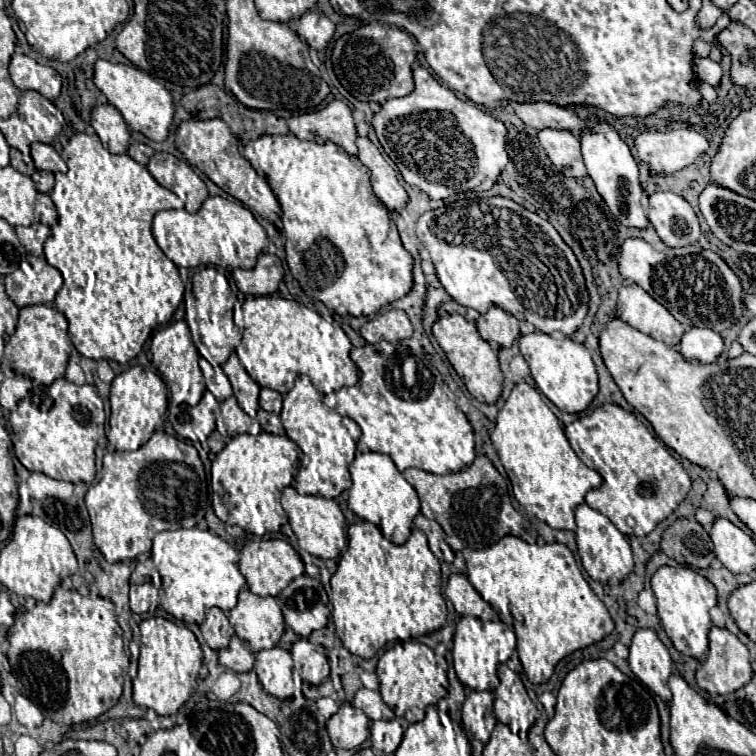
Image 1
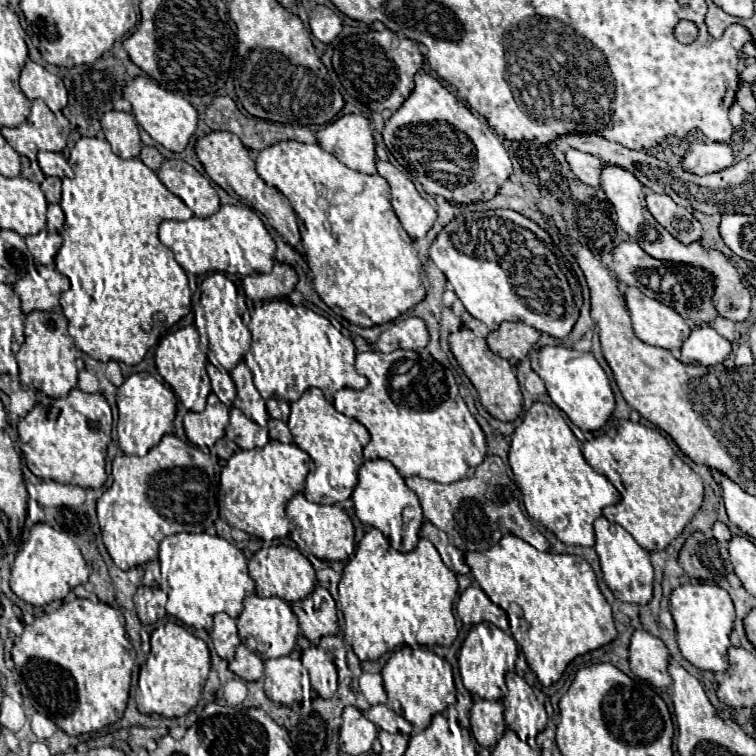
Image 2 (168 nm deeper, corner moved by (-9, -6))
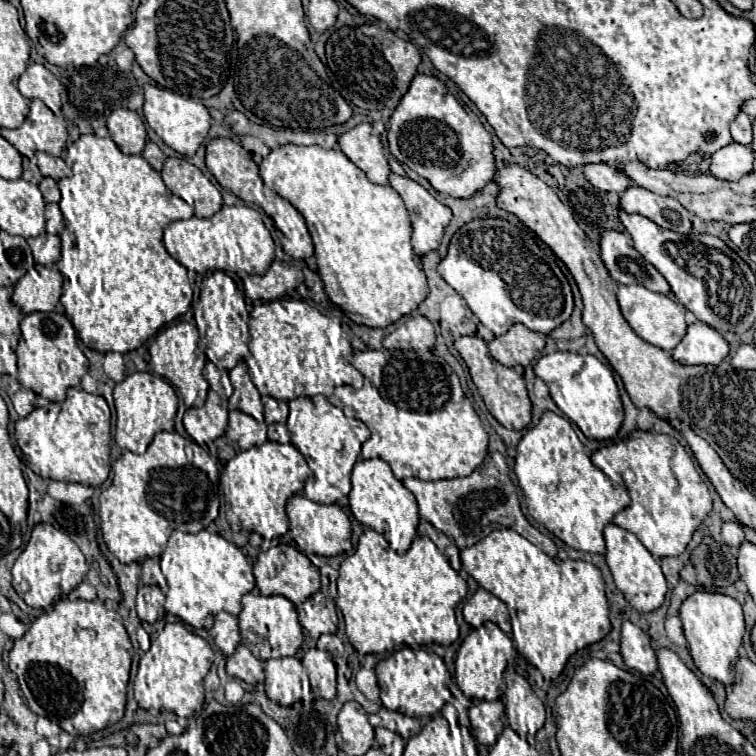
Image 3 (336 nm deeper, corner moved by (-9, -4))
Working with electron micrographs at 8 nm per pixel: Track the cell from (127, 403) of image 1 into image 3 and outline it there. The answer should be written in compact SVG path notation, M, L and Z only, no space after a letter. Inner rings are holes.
M132 373L114 387L116 405L116 433L114 439L122 449L144 453L150 441L160 431L174 431L174 417L178 397L168 381L154 373Z

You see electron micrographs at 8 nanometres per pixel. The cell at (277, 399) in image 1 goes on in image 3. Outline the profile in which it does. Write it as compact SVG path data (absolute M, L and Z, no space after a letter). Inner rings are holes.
M262 397L262 405L264 405L264 421L267 425L287 421L289 414L287 402L278 401L272 397Z

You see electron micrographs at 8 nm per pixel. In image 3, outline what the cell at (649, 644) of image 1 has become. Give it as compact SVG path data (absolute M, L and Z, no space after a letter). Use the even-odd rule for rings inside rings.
M630 621L622 623L622 633L620 633L620 655L626 663L626 667L640 671L644 675L656 673L658 661L656 653L650 645L648 633L644 633L640 627L636 627Z

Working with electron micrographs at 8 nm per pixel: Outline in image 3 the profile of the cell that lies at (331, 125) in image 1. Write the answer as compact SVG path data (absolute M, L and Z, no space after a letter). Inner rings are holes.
M370 123L356 125L348 133L344 133L338 141L338 147L356 167L360 167L366 173L366 177L372 183L388 185L390 165L384 155L380 137L372 133Z

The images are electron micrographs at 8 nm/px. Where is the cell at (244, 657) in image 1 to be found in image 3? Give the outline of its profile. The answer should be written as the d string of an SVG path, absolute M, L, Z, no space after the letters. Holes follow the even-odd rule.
M238 645L236 653L228 657L226 673L232 675L232 677L238 677L238 679L242 679L250 685L256 685L256 683L264 681L262 663L244 645Z

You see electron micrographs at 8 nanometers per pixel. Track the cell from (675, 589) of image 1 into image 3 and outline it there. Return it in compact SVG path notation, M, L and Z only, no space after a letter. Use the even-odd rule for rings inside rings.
M700 589L682 603L680 619L696 667L706 677L716 679L724 685L732 685L736 677L734 663L738 661L738 649L744 637L744 617L742 617L740 603L728 595L708 593Z

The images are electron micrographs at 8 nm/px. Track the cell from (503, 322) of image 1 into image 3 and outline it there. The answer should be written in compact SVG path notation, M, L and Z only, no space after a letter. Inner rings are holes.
M512 325L512 329L506 335L496 337L488 343L488 349L492 357L502 363L504 367L516 367L516 365L530 365L536 355L544 349L546 341L540 339L538 333L530 331L524 325Z

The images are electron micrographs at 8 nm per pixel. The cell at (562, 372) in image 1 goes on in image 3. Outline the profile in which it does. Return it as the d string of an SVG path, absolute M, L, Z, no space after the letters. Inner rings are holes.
M556 351L544 355L534 365L534 373L548 385L550 397L554 399L558 409L570 421L574 421L588 439L608 441L616 437L624 421L624 407L608 365L598 361L594 355L574 355L570 351Z

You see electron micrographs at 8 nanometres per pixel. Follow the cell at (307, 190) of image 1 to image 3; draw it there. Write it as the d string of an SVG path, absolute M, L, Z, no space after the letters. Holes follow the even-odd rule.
M282 145L270 151L260 163L260 177L280 197L288 199L306 219L308 231L314 241L318 273L324 281L326 295L336 303L354 323L366 327L388 327L400 317L412 313L428 295L426 275L420 257L416 257L410 237L412 225L402 197L390 187L374 185L366 179L340 149L322 149L318 145Z

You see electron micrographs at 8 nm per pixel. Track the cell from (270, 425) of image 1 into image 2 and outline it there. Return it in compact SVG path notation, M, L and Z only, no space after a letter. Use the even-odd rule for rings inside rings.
M270 418L267 428L271 440L282 441L282 443L292 442L292 435L286 422Z

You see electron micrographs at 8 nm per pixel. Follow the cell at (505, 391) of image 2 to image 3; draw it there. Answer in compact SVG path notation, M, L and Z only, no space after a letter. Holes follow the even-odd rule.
M474 335L474 337L460 337L456 343L456 349L460 351L462 359L466 361L472 381L478 389L478 393L482 395L488 411L496 417L496 421L500 425L504 425L510 431L522 431L526 425L530 425L532 421L532 403L526 391L526 383L524 377L518 375L514 369L508 369L504 365L500 365L490 353L488 353L488 345L482 337Z

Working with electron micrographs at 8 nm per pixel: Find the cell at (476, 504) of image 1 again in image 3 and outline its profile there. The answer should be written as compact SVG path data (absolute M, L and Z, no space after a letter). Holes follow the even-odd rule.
M490 453L484 463L468 477L462 479L442 479L442 481L422 481L422 479L404 479L404 487L416 497L420 517L432 523L438 531L442 531L446 537L454 539L458 549L464 549L468 545L478 543L492 527L492 523L498 523L502 527L514 529L522 537L526 537L530 543L538 545L546 555L556 557L558 547L550 537L540 533L534 525L528 523L528 519L522 515L518 493L514 483L508 477L508 465L500 453Z

